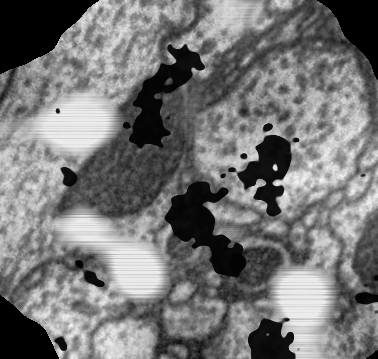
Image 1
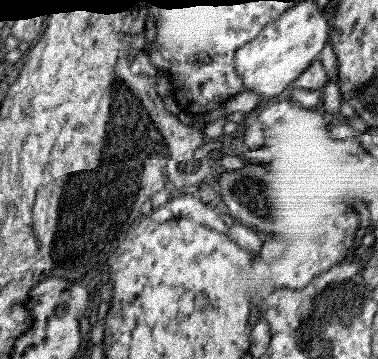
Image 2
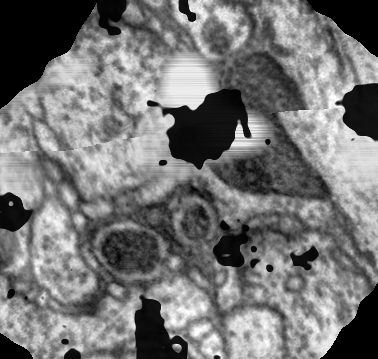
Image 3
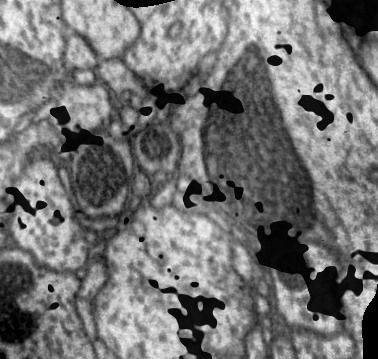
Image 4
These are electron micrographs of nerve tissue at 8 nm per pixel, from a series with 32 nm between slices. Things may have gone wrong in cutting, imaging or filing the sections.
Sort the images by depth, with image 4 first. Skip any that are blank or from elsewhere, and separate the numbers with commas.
4, 3, 2, 1

